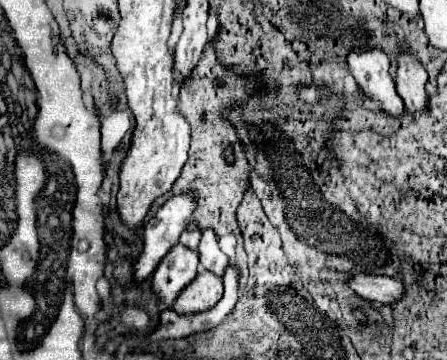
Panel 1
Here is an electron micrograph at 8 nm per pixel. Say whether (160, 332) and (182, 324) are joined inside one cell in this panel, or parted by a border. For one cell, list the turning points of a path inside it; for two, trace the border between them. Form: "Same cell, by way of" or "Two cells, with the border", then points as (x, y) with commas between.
Same cell, by way of (171, 334)

